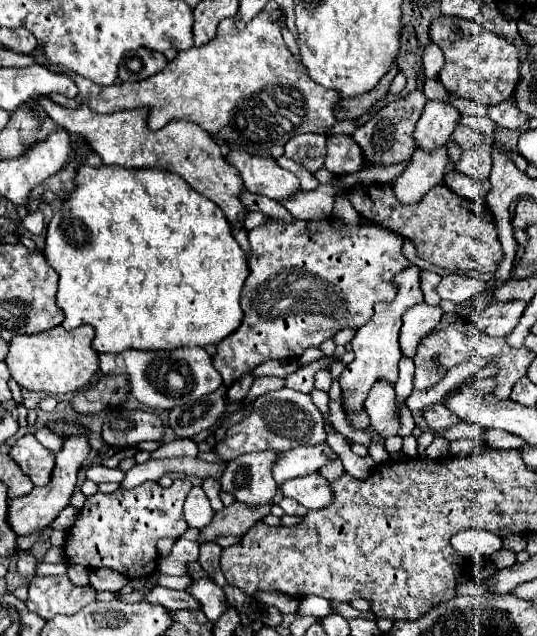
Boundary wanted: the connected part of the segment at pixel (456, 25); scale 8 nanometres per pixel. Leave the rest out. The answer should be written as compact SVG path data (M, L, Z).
M439 16L429 24L429 38L443 50L445 66L439 72L439 82L449 94L475 100L483 106L501 104L513 96L519 82L519 50L515 44L473 20L449 16Z

